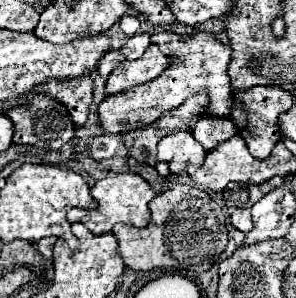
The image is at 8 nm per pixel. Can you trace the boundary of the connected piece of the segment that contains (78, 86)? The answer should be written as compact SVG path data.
M83 73L75 79L47 79L45 83L33 89L39 95L49 95L51 99L63 103L71 115L75 127L81 127L87 121L87 113L93 101L93 79L91 73Z

